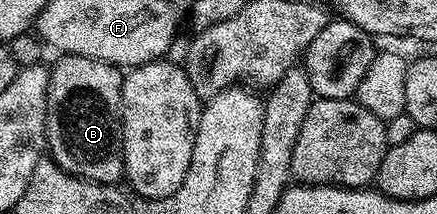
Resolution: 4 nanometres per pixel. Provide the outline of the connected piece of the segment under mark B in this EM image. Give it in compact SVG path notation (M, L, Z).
M64 54L56 57L55 67L49 70L49 88L47 89L47 141L46 149L49 151L50 161L56 162L58 166L71 175L72 178L83 178L86 182L99 182L102 186L115 186L124 177L123 160L121 151L123 148L123 119L121 111L123 108L123 76L124 71L113 64L105 64L101 60L89 60L89 56L73 56Z

